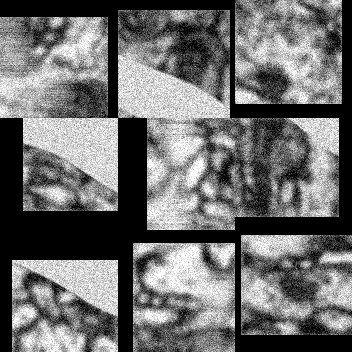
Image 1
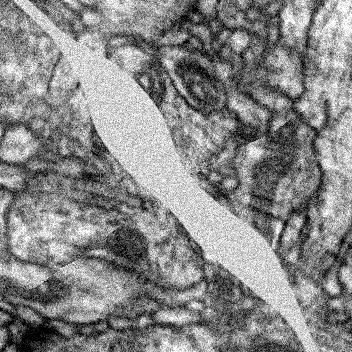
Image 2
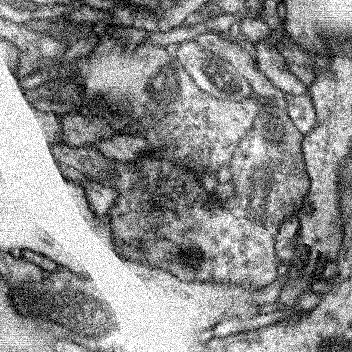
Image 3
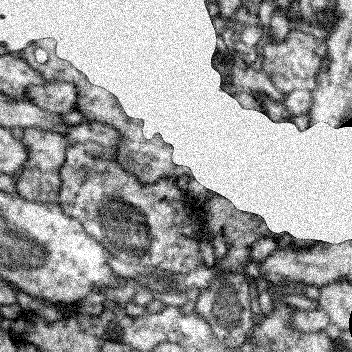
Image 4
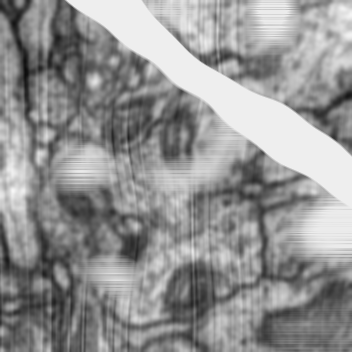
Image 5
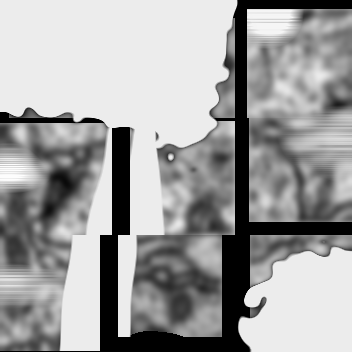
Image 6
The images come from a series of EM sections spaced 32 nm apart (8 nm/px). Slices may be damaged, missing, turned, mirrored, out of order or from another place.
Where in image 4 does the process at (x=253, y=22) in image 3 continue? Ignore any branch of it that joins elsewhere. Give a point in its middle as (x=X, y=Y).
(x=252, y=35)

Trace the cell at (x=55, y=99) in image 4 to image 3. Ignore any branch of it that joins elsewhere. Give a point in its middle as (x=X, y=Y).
(x=77, y=130)

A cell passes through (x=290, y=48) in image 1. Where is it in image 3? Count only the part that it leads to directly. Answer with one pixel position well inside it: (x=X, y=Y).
(x=204, y=233)

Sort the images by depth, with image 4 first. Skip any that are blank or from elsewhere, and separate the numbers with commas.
4, 5, 6, 2, 1, 3

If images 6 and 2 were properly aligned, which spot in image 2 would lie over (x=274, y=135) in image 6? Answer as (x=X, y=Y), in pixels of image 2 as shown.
(x=30, y=169)

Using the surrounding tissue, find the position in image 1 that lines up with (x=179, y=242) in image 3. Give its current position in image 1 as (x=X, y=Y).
(x=264, y=65)

